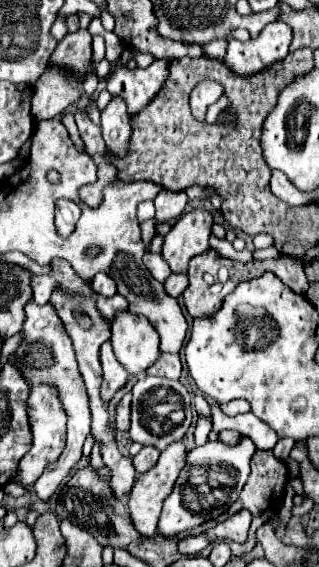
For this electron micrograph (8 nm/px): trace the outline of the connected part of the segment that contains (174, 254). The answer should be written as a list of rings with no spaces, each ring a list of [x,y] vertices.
[[[195,208],[185,212],[177,224],[171,226],[163,242],[163,258],[171,272],[187,272],[187,264],[193,256],[209,250],[209,232],[213,216],[207,208]]]

